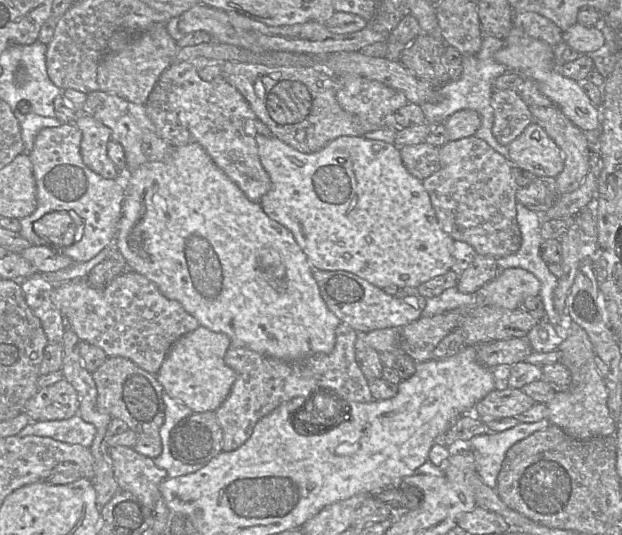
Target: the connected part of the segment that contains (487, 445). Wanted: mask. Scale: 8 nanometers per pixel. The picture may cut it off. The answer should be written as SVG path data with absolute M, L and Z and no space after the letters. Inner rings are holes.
M545 418L534 423L519 423L505 431L486 431L462 443L461 448L473 451L477 473L485 485L496 490L497 478L506 452L515 443L536 431L546 429L550 424L548 418Z

